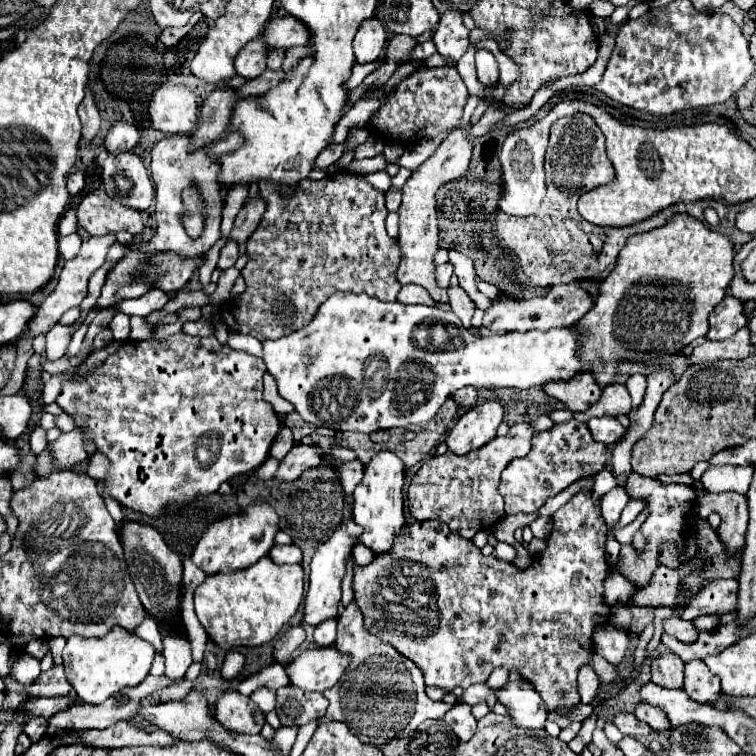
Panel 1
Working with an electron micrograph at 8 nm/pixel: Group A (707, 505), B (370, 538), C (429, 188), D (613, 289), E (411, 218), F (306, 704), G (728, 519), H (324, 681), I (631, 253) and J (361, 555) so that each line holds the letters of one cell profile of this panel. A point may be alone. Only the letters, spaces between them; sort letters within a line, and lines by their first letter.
A G
B
C E
D I
F
H
J

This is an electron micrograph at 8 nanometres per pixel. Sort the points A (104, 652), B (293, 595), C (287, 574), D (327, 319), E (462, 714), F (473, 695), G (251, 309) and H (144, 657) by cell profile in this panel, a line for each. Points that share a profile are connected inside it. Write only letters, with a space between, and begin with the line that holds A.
A H
B C
D
E
F
G

